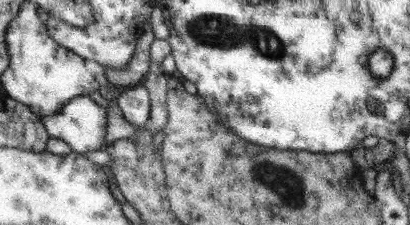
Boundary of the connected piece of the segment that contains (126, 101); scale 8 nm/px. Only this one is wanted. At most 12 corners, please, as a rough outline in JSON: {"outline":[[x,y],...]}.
{"outline":[[142,84],[122,89],[117,104],[129,123],[145,129],[151,97]]}

